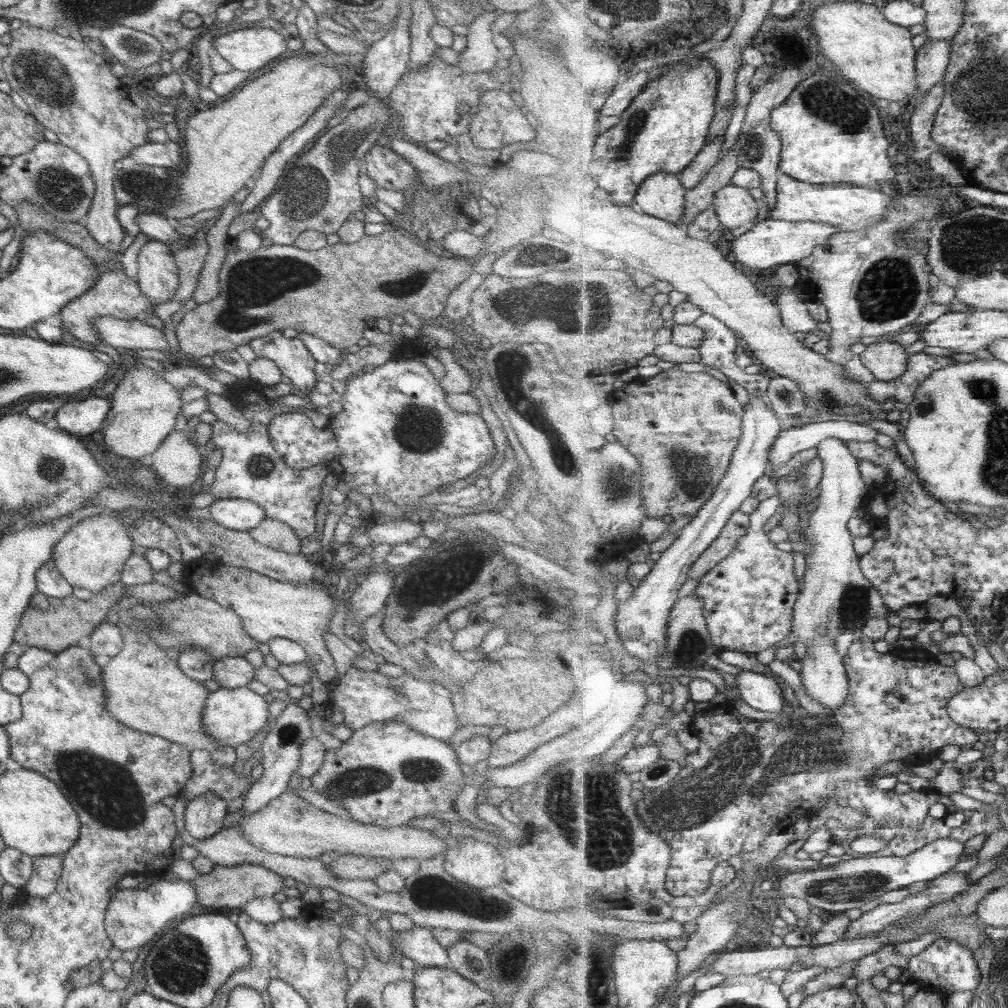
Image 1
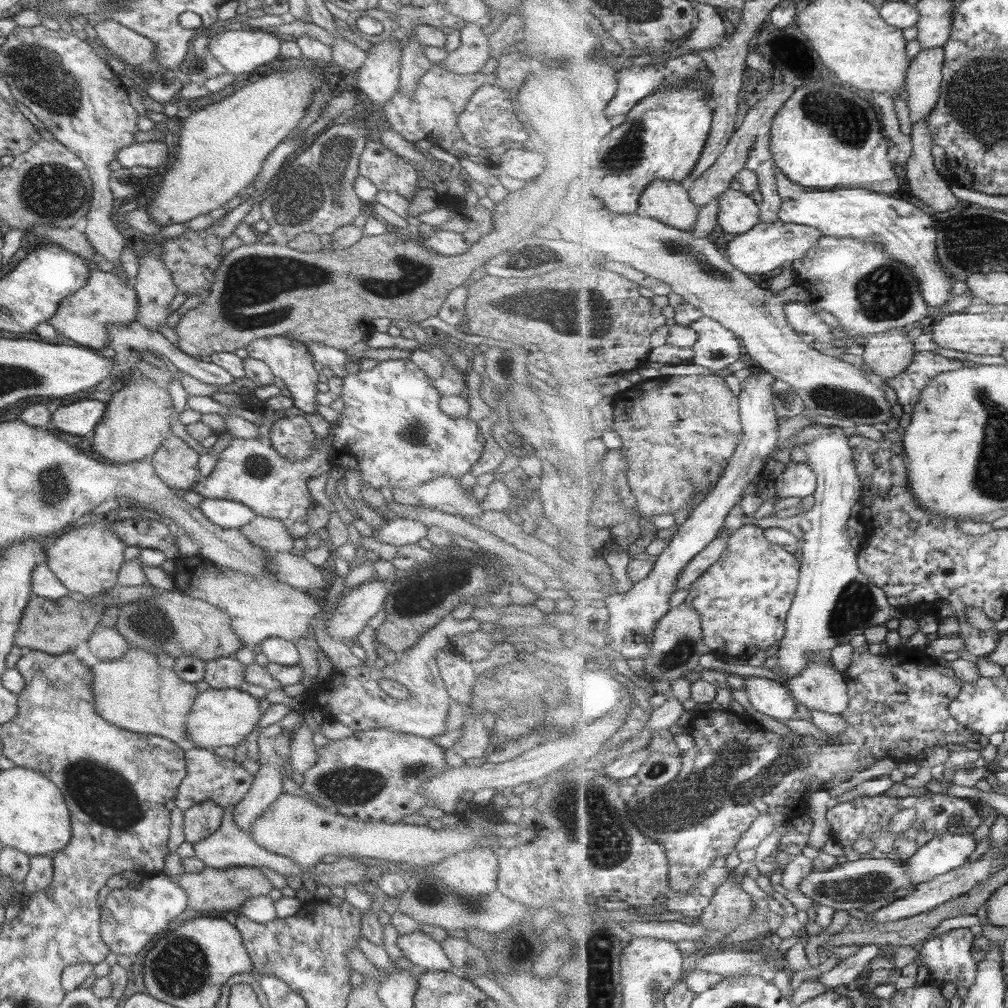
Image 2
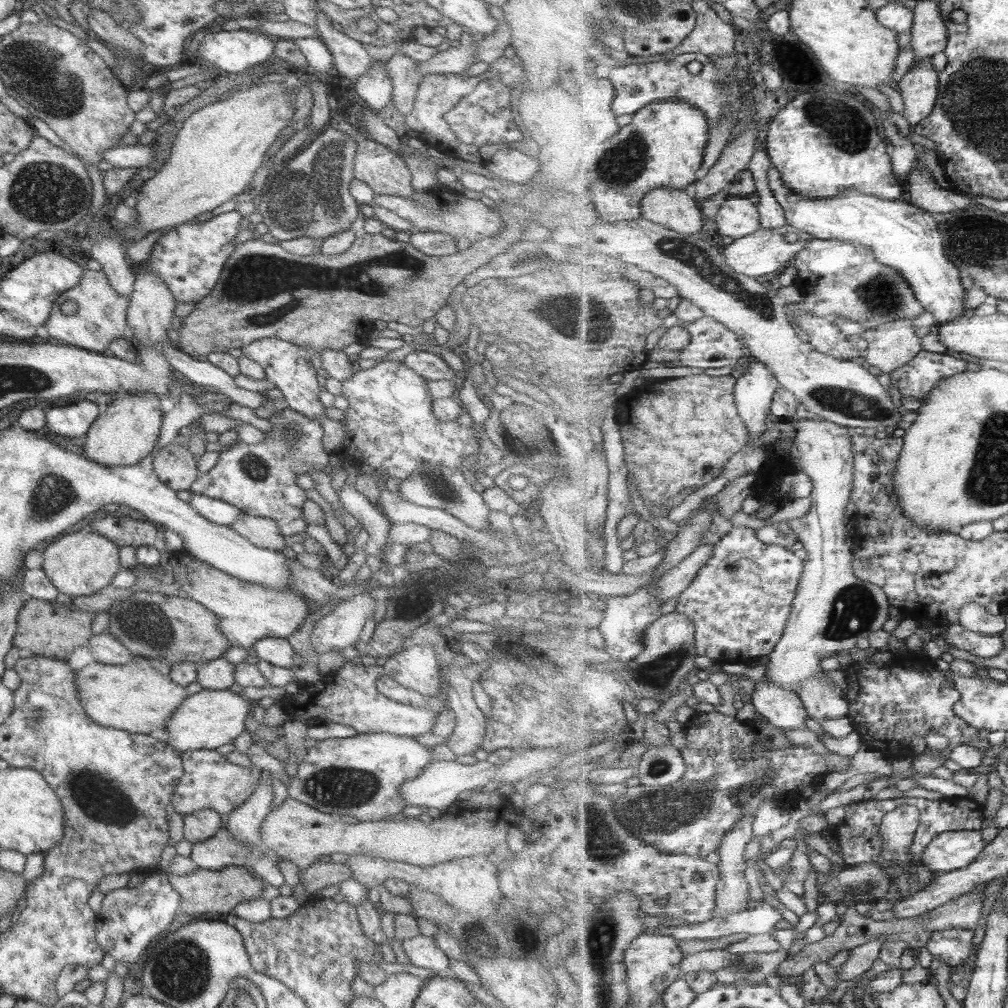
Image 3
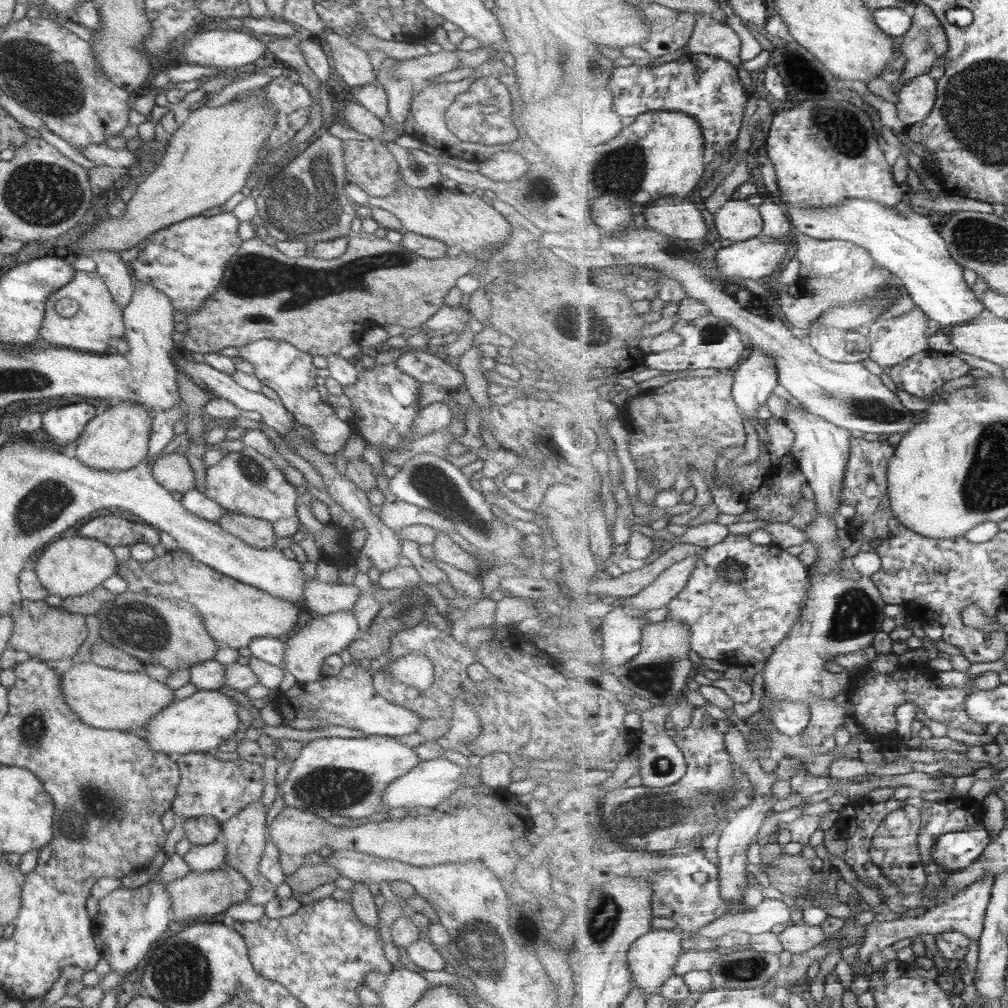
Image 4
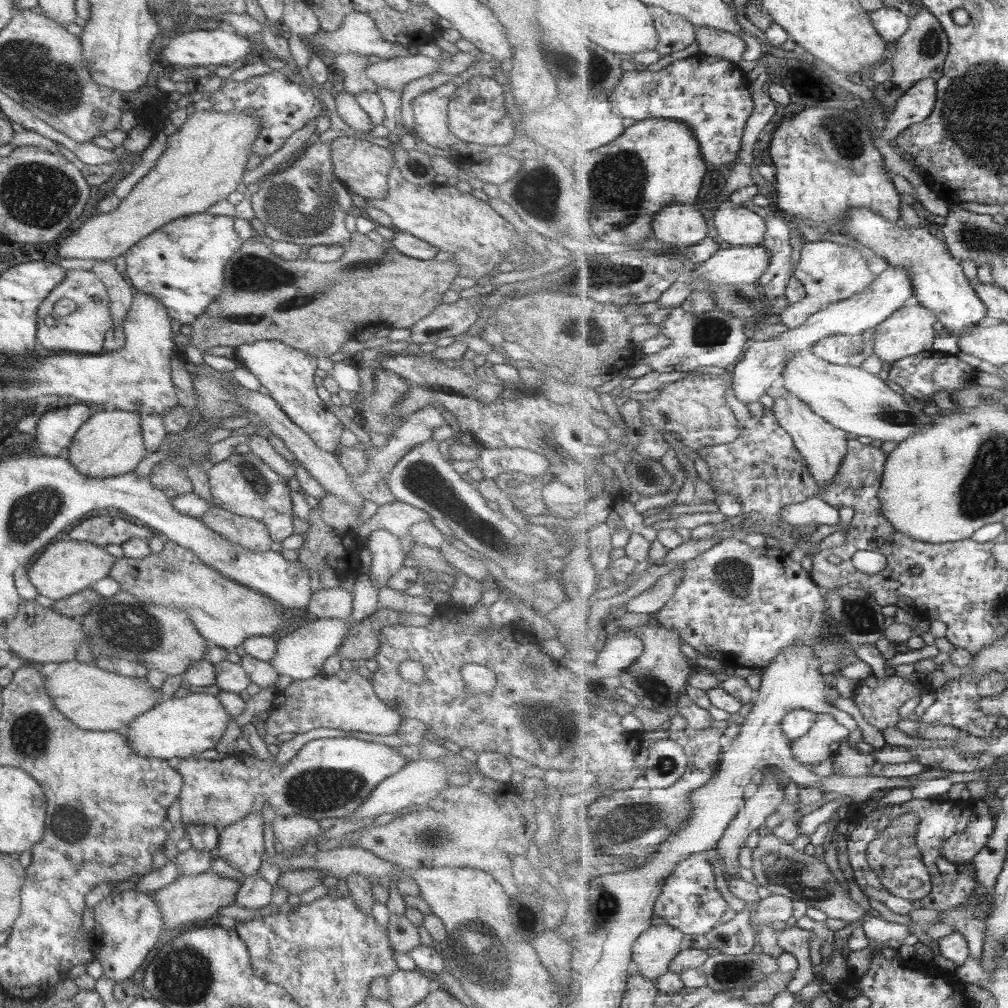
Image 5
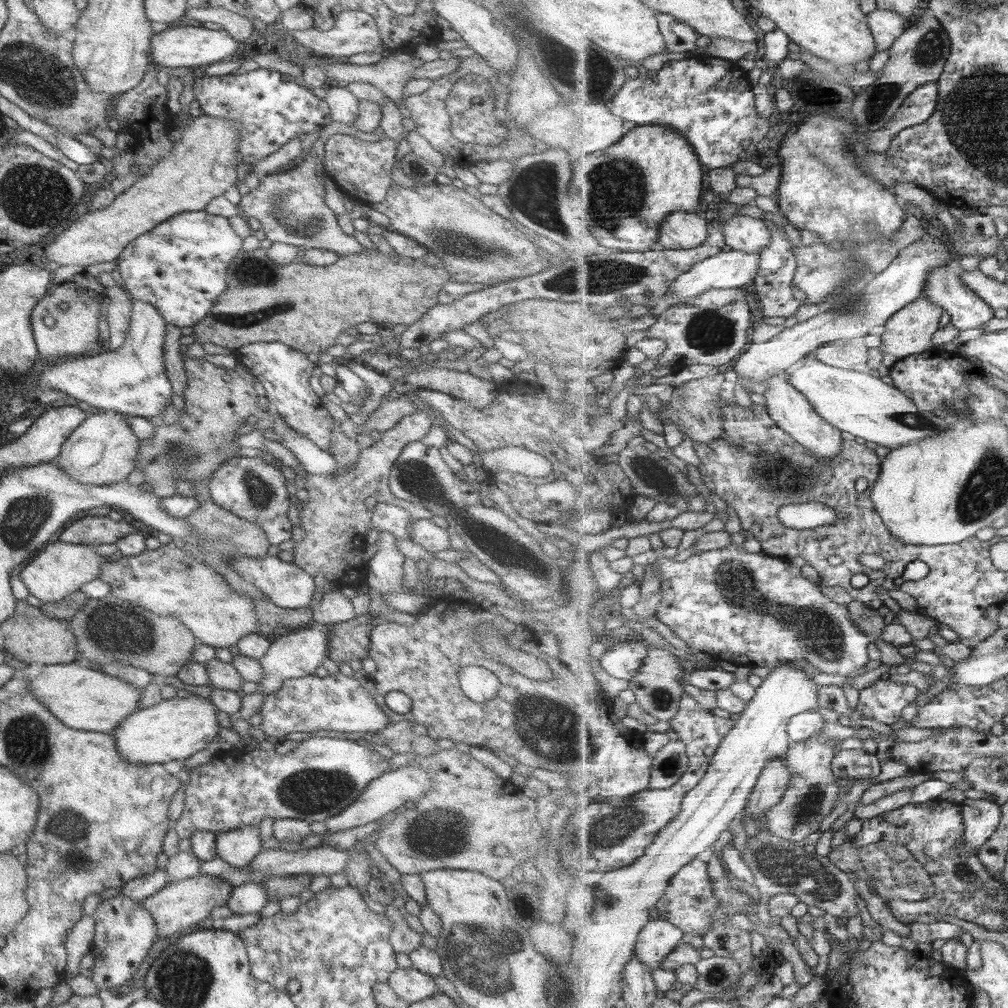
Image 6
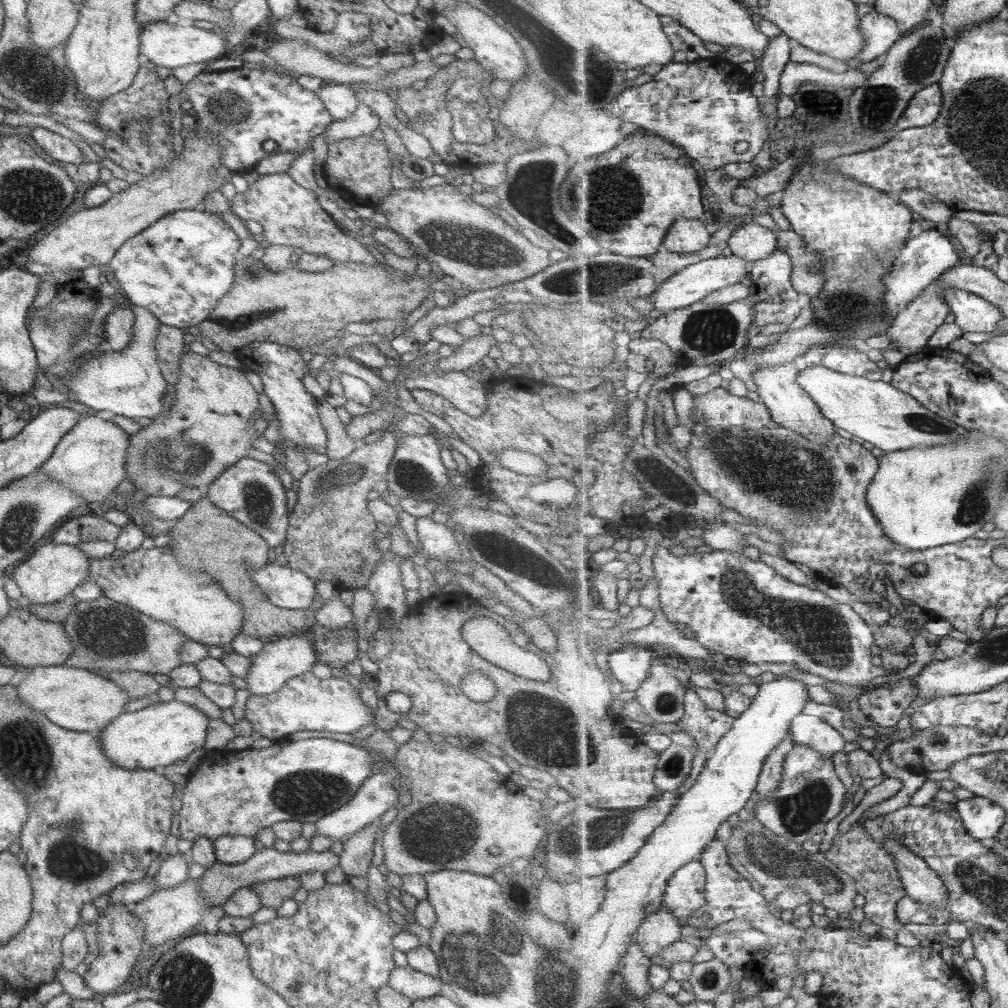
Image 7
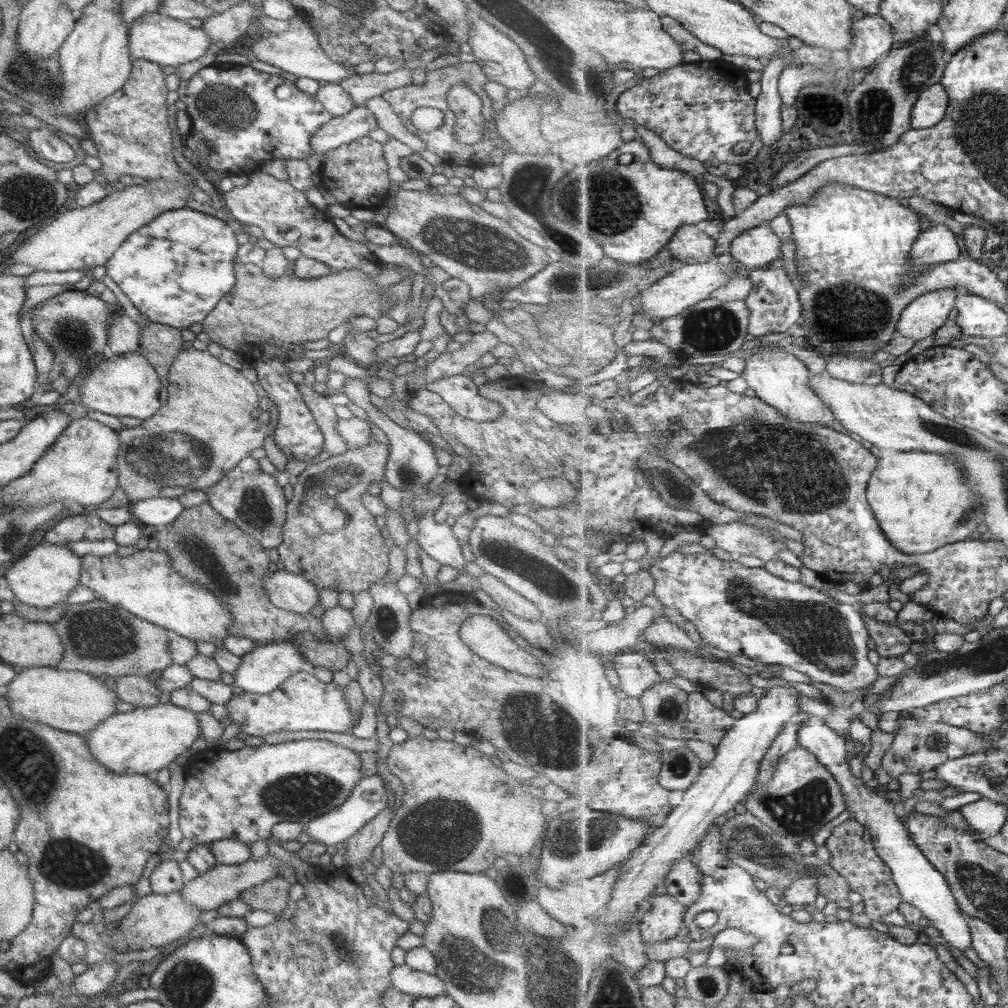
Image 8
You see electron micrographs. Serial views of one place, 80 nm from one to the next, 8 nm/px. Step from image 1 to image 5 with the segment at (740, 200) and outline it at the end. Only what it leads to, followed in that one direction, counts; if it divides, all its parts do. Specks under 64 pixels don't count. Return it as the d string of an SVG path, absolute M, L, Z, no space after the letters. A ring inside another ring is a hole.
M731 199L716 207L713 220L718 238L731 245L761 245L766 240L766 219Z

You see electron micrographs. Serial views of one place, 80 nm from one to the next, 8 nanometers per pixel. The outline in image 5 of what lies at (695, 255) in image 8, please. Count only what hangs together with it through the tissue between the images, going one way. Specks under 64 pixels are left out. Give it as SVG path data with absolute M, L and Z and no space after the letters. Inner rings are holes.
M673 203L659 211L651 223L654 238L682 247L698 245L710 231L696 205Z

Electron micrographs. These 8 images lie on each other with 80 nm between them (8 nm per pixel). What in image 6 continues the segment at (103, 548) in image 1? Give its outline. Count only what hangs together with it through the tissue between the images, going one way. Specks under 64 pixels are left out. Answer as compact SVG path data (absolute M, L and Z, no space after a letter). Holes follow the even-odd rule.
M61 541L47 544L39 554L19 571L21 582L27 587L29 594L42 603L55 602L65 598L72 592L79 591L80 586L97 579L100 568L106 562L115 561L114 555L100 556L91 547Z

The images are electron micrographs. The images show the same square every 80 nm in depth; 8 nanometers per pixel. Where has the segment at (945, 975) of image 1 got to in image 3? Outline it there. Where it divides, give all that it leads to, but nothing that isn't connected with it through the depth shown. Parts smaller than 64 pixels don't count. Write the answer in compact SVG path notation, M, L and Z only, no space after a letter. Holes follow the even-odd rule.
M955 927L933 931L926 948L937 960L944 962L950 968L957 968L969 960L973 936L975 936L974 931Z

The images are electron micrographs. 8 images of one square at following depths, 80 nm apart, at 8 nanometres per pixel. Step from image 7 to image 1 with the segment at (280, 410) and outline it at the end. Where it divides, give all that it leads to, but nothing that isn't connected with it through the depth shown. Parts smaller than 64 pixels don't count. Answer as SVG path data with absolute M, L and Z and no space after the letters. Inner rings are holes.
M269 332L248 343L257 358L275 363L281 375L289 378L297 392L303 393L309 402L317 380L313 366L314 358L307 352L300 339L285 338L282 332Z

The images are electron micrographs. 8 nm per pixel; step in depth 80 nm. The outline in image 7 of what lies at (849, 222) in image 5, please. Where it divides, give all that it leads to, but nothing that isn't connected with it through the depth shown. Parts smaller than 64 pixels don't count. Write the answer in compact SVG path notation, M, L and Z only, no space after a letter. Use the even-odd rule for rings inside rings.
M953 288L939 289L947 299L947 305L955 316L955 323L966 332L992 333L999 332L997 324L1003 320L1001 309L985 298L971 294L967 290Z

